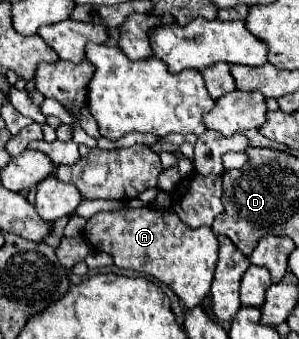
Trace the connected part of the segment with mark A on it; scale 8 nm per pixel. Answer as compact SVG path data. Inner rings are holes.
M143 206L143 208L121 208L121 210L111 210L111 212L97 212L87 220L83 236L95 250L109 254L117 268L145 272L145 274L157 278L159 282L163 282L165 286L169 286L177 294L177 298L183 302L185 308L199 306L203 302L203 298L209 294L213 270L217 264L217 250L219 250L217 238L209 226L191 228L191 226L183 224L173 210L159 212L151 206Z

